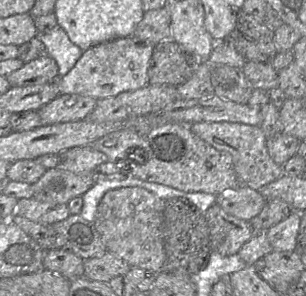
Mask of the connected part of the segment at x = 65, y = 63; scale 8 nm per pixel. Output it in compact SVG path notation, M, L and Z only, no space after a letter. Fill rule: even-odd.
M59 25L46 33L38 32L37 37L45 45L47 55L57 63L59 76L67 74L82 56L83 51L70 41L66 32Z

